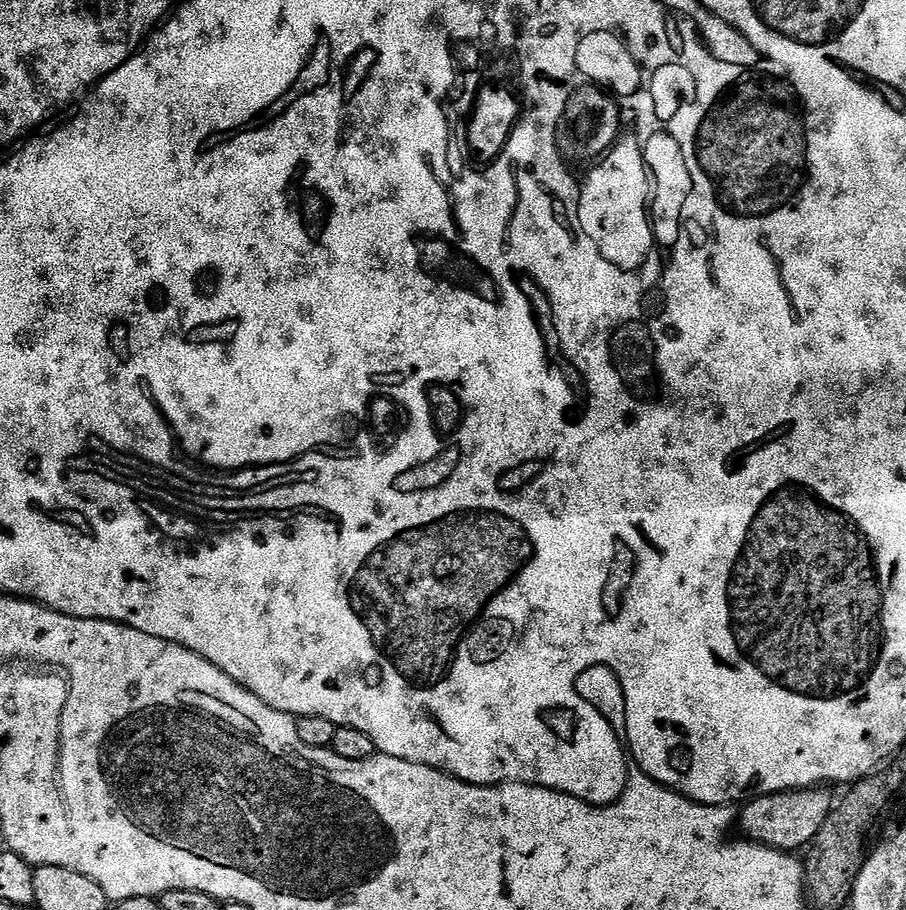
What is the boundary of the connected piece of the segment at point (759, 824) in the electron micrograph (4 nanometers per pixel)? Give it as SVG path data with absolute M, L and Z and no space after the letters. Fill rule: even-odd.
M806 788L794 792L775 792L773 796L758 796L755 800L747 801L738 816L738 828L753 844L765 844L785 854L807 849L812 839L822 830L822 822L826 822L834 804L824 790Z

